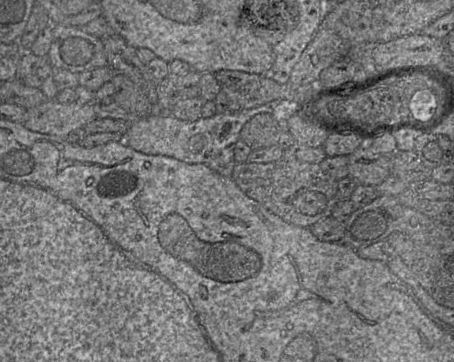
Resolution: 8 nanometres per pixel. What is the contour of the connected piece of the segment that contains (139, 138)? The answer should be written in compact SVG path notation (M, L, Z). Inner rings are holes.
M273 100L237 112L217 112L209 118L201 117L196 121L180 120L171 114L151 114L130 122L124 135L124 141L128 146L141 153L164 155L186 163L202 163L222 176L231 177L237 164L234 158L234 148L240 139L243 125L258 113L272 114L280 103L281 100ZM226 125L229 125L227 131Z

